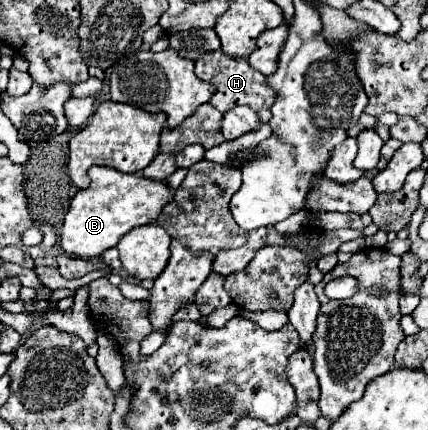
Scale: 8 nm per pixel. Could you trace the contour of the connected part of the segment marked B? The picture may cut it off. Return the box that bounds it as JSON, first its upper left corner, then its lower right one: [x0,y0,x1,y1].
[60,166,172,260]

